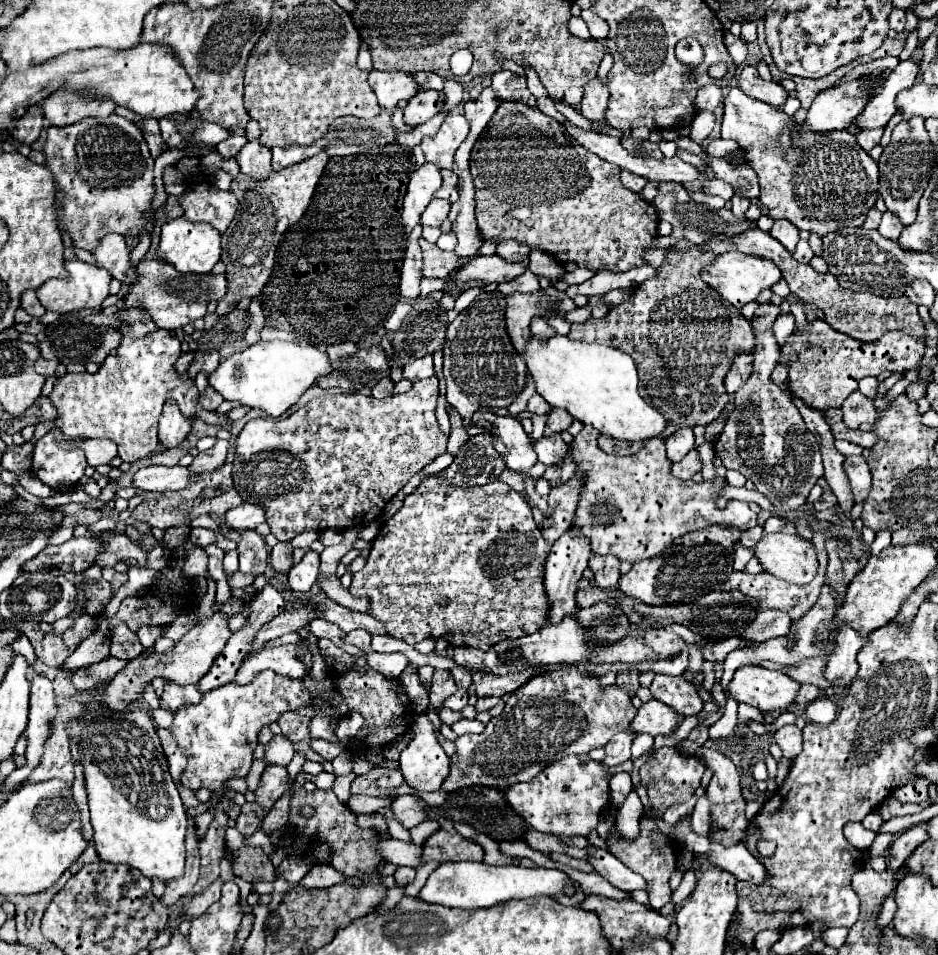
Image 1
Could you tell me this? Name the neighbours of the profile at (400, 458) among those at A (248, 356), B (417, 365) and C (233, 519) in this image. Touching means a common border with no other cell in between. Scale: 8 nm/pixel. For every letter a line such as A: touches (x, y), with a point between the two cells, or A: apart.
A: touches (276, 417)
B: touches (424, 378)
C: touches (258, 504)

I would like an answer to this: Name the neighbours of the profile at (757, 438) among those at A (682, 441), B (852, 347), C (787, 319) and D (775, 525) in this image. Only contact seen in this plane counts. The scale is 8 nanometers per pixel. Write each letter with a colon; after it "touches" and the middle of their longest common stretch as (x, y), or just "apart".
A: apart
B: touches (779, 354)
C: touches (773, 330)
D: touches (787, 521)

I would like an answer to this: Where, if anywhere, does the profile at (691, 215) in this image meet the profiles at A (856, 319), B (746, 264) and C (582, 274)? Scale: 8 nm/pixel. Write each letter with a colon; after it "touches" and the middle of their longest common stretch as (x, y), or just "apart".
A: touches (726, 236)
B: apart
C: apart

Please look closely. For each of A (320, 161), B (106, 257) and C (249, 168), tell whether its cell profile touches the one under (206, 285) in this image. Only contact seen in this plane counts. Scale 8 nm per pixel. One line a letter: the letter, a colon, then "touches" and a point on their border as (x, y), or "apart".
A: touches (227, 288)
B: touches (138, 275)
C: apart

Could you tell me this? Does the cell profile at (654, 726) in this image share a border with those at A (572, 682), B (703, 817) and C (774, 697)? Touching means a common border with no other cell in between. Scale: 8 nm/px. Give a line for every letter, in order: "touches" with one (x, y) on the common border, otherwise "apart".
A: touches (632, 719)
B: apart
C: apart

